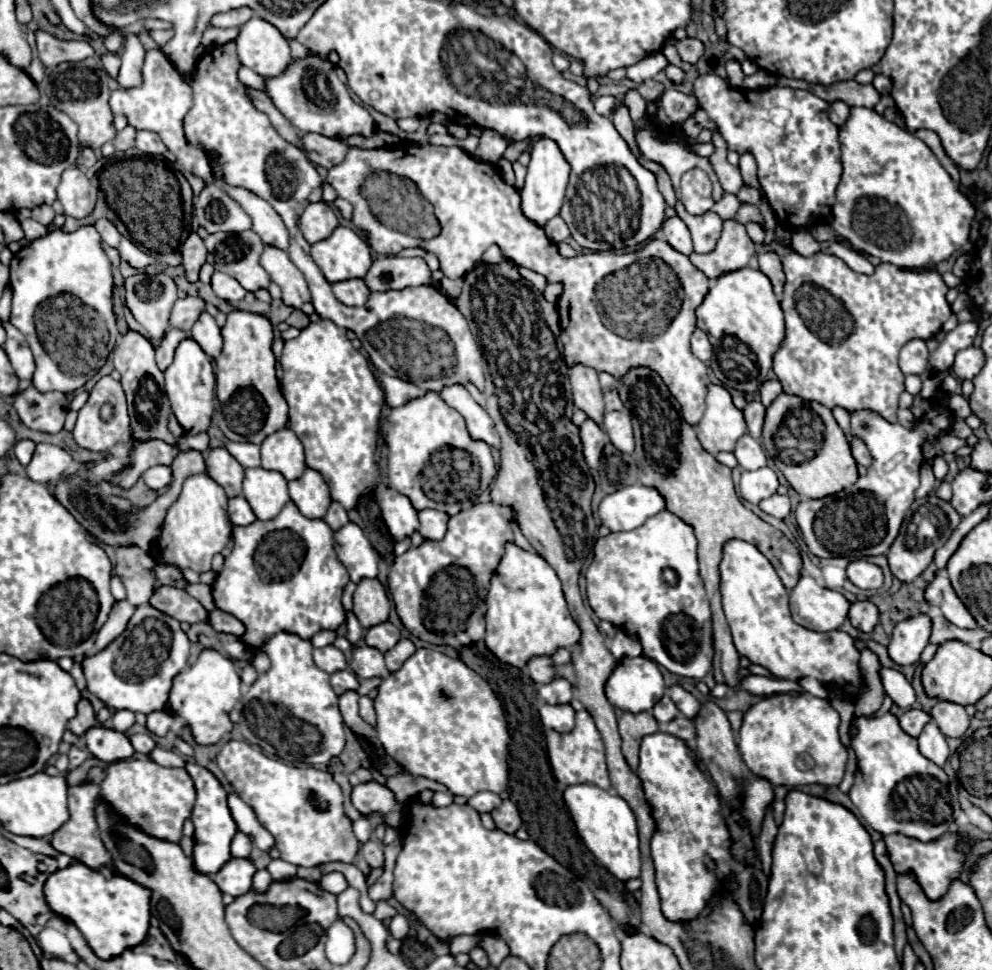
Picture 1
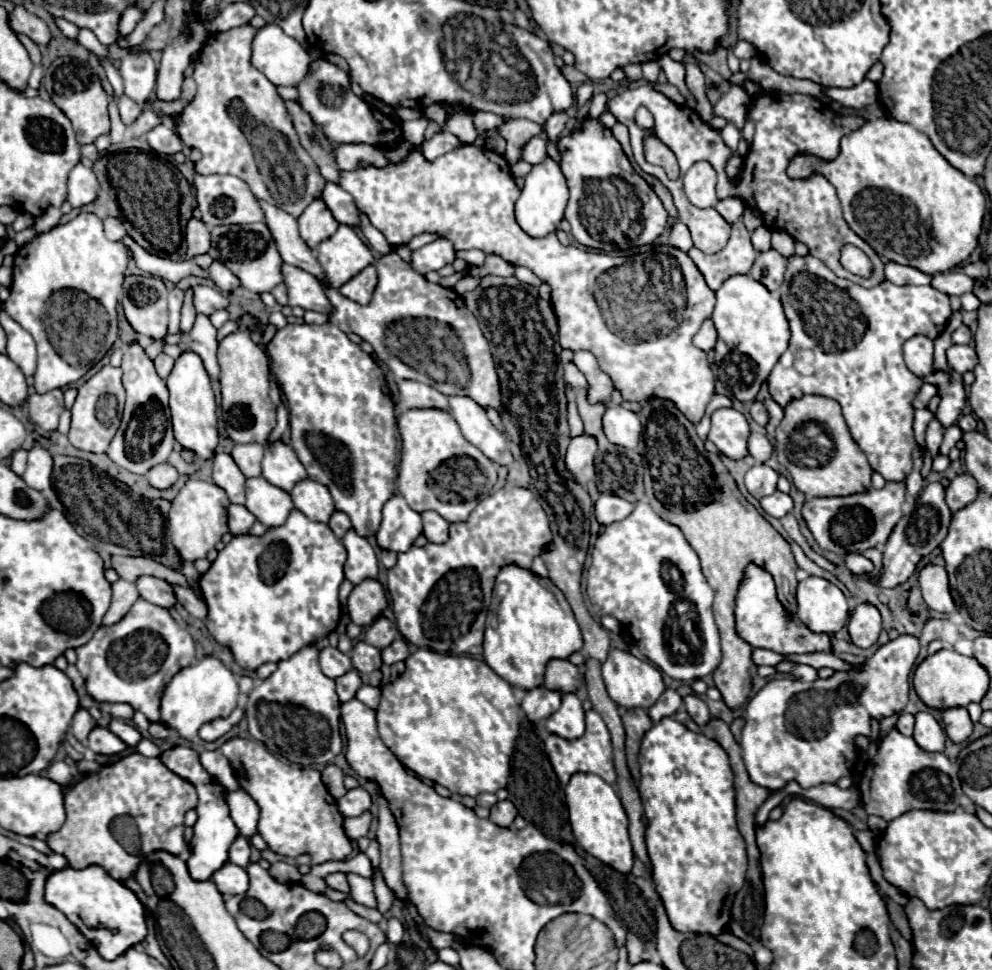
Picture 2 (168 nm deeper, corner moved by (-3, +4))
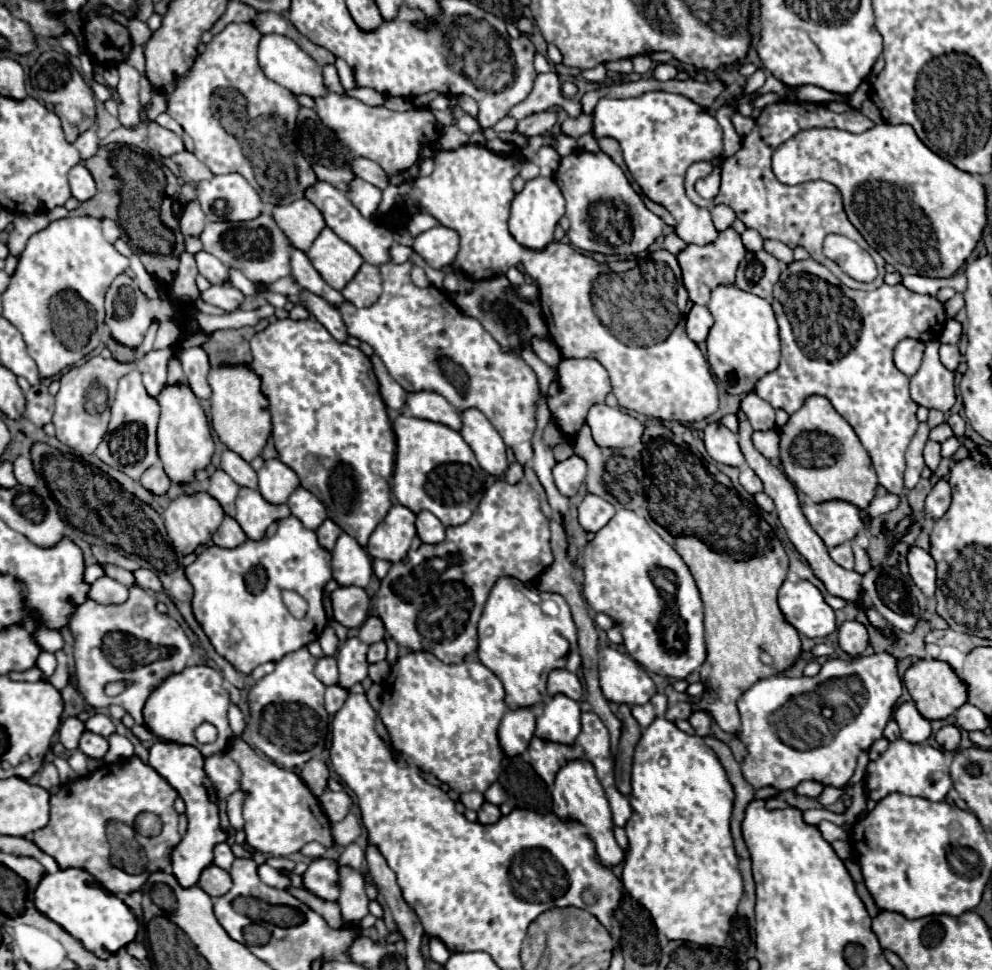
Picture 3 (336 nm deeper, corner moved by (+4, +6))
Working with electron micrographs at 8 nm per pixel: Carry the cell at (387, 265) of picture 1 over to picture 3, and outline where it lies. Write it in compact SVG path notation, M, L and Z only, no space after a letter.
M437 225L415 237L413 249L433 267L443 269L455 263L459 253L459 233L455 229Z

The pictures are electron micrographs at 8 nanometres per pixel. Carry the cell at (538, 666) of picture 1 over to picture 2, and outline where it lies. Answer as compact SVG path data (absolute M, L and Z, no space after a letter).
M552 659L546 665L544 673L544 687L546 689L560 689L562 693L576 691L582 685L578 675L578 667L566 659Z

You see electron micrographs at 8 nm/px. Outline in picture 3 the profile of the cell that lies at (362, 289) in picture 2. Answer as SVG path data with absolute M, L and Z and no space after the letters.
M363 263L357 275L347 283L347 287L341 293L355 307L371 307L381 295L379 267L371 263Z

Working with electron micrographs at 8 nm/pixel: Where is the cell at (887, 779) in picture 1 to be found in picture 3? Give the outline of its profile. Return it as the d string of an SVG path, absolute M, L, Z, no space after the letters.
M897 739L889 743L889 749L877 761L871 761L867 765L865 787L873 801L879 801L889 793L903 793L923 797L929 801L943 801L947 791L953 787L949 777L949 757L941 749L931 747L929 743L915 745L905 739Z

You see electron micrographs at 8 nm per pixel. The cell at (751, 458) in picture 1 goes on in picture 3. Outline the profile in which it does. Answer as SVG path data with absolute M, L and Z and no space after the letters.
M755 431L753 433L753 445L759 453L763 453L767 459L775 459L779 455L779 431Z

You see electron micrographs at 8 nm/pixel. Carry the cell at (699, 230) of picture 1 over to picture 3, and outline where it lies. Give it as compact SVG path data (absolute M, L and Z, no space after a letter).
M651 91L633 99L599 99L593 111L595 139L613 137L623 149L625 163L643 193L663 205L677 221L675 233L685 243L705 245L717 239L709 209L697 207L685 195L685 171L697 161L711 161L721 155L723 129L707 109L685 95Z

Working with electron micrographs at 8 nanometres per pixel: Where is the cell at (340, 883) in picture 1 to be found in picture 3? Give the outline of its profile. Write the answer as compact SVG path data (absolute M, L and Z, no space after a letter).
M313 859L307 871L301 875L303 887L323 901L337 901L339 897L339 883L337 883L339 865L333 859Z

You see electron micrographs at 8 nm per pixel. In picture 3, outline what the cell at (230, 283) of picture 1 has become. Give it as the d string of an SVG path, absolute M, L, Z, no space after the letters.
M199 251L199 253L195 253L195 261L197 261L199 273L203 277L207 277L211 285L221 285L221 283L227 283L229 281L227 267L217 257L213 257L211 253Z

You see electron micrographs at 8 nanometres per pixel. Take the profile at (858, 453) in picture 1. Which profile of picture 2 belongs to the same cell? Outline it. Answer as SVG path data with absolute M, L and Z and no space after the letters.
M812 255L788 257L786 279L780 291L784 313L790 321L792 339L768 377L770 397L782 407L802 395L822 395L836 399L842 405L846 425L858 447L864 451L870 467L878 471L886 481L906 479L912 469L910 453L914 449L912 399L916 397L922 381L908 371L902 359L902 345L914 335L936 339L944 331L952 315L948 295L934 289L932 285L900 287L890 281L882 281L872 289L864 289L848 279L840 279L820 259Z

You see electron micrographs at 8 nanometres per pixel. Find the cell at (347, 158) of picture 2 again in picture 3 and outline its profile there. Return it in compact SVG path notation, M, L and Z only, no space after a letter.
M365 157L355 159L353 161L353 171L357 171L357 177L373 183L379 189L385 189L389 185L387 173L375 161L371 161L371 159L365 159Z

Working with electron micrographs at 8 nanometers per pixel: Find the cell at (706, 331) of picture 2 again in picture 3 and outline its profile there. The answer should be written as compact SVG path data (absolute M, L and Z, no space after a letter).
M693 305L691 311L687 313L685 321L687 321L687 335L689 335L691 341L701 343L701 341L707 339L707 333L709 333L709 329L713 325L713 317L711 317L707 307Z

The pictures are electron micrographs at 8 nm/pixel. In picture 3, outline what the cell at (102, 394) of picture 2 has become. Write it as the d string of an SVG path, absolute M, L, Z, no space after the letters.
M91 357L83 365L71 367L67 373L63 373L63 377L59 379L61 389L55 395L55 437L79 453L93 453L107 431L109 407L117 389L117 381L133 371L133 367L135 363L119 363L115 359Z

